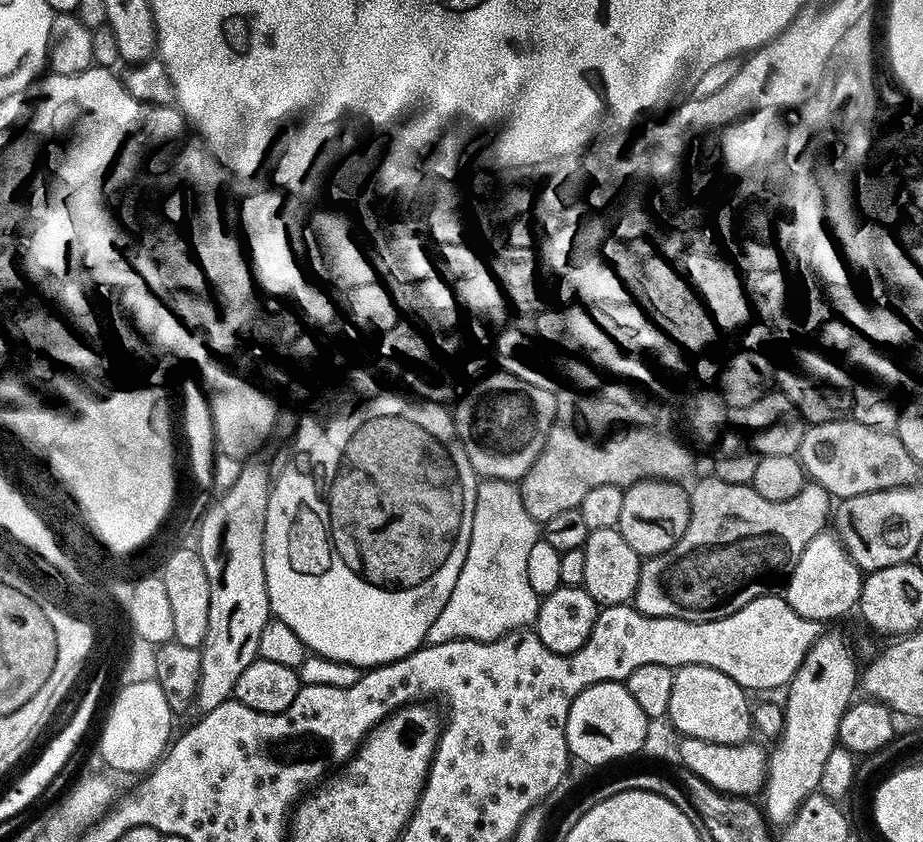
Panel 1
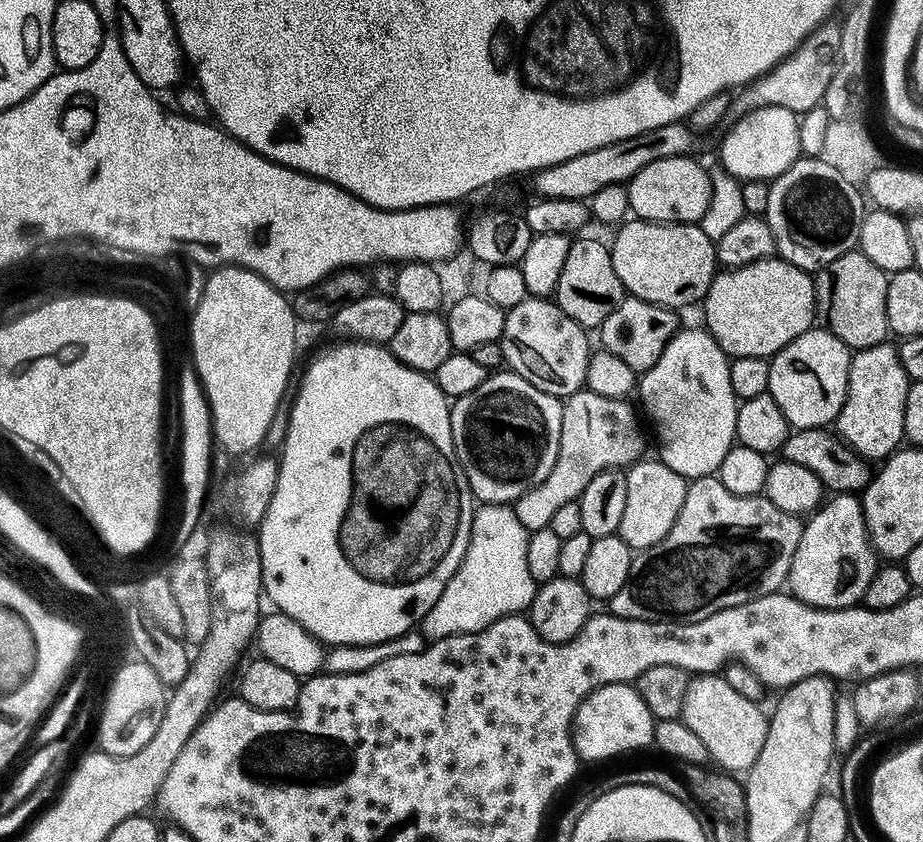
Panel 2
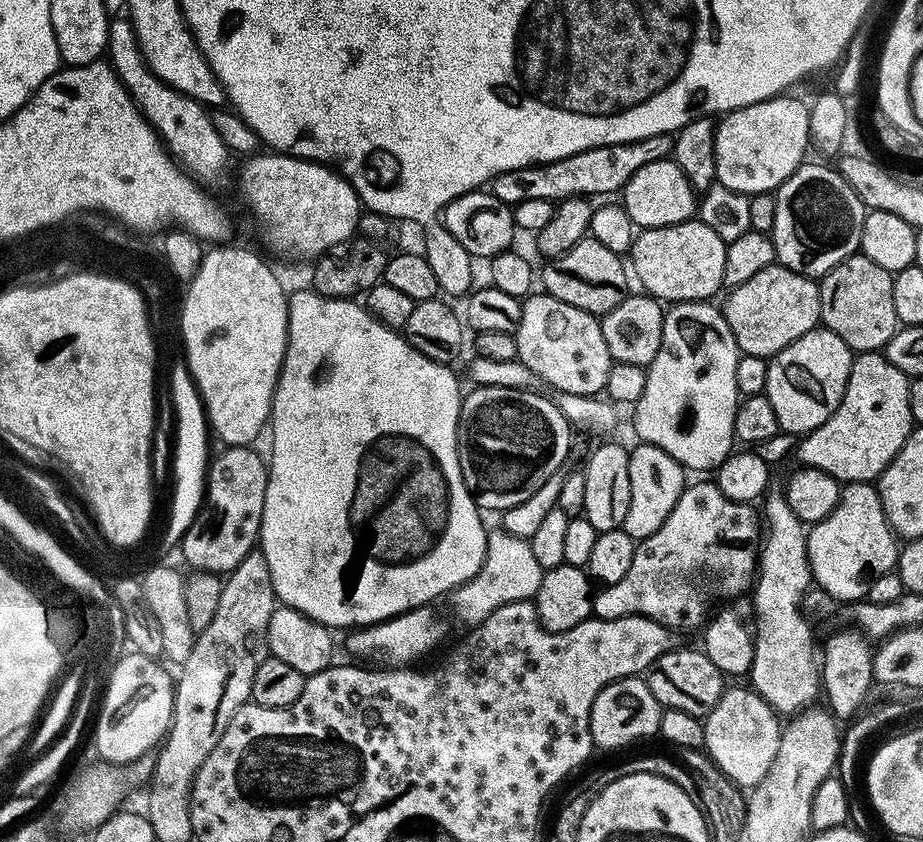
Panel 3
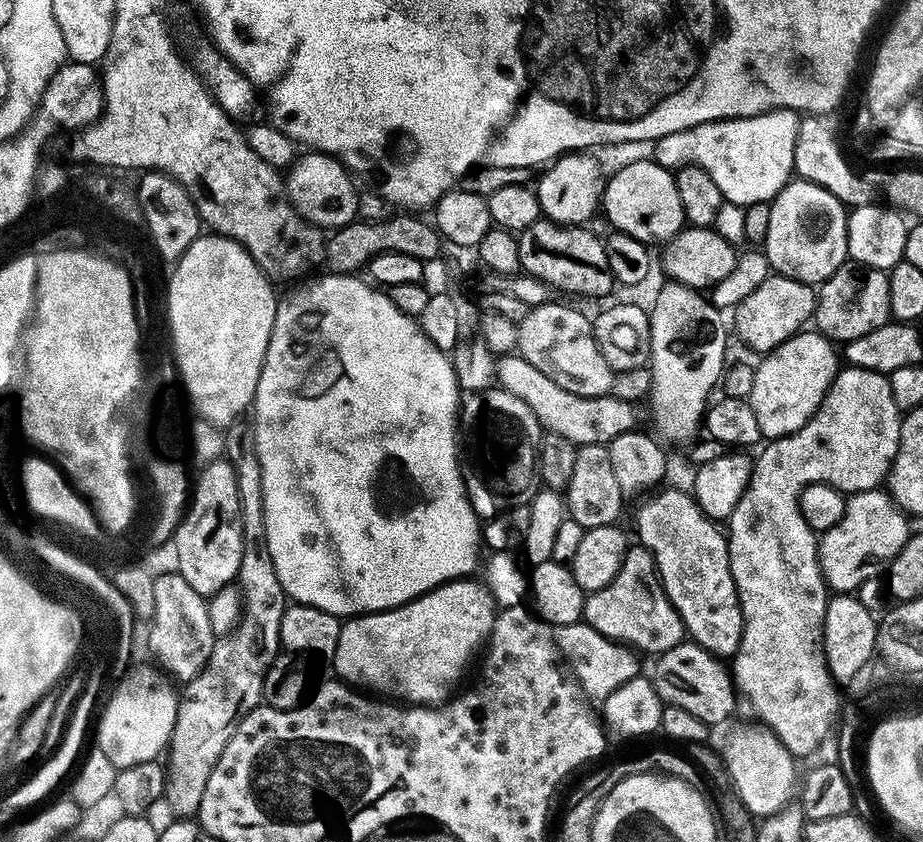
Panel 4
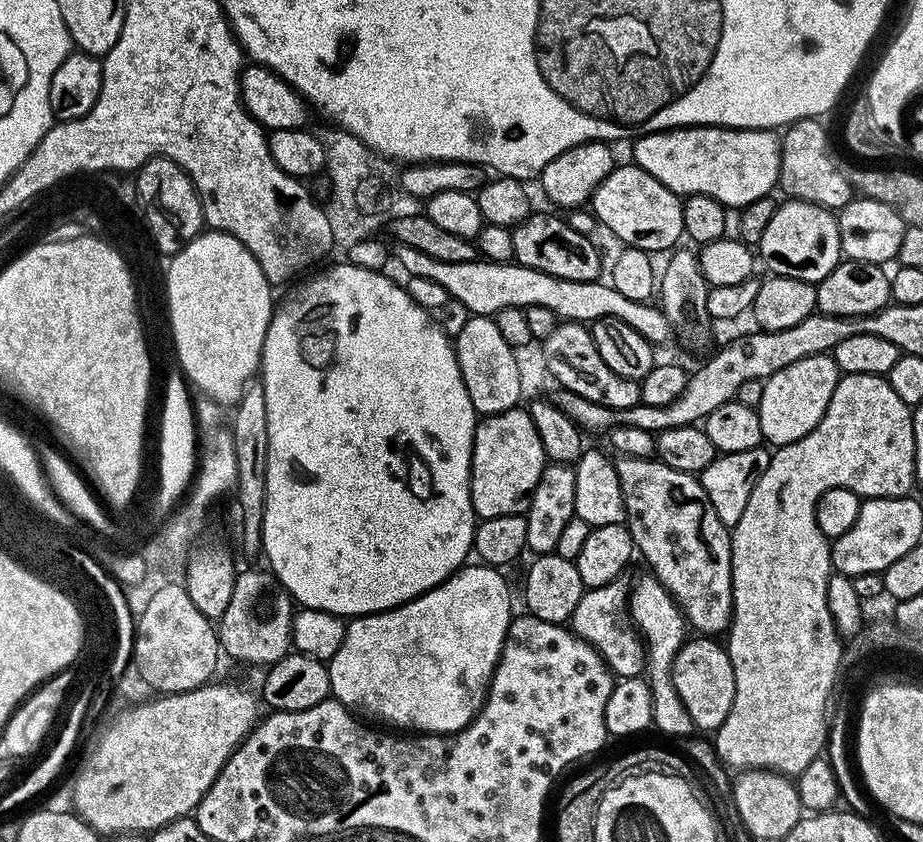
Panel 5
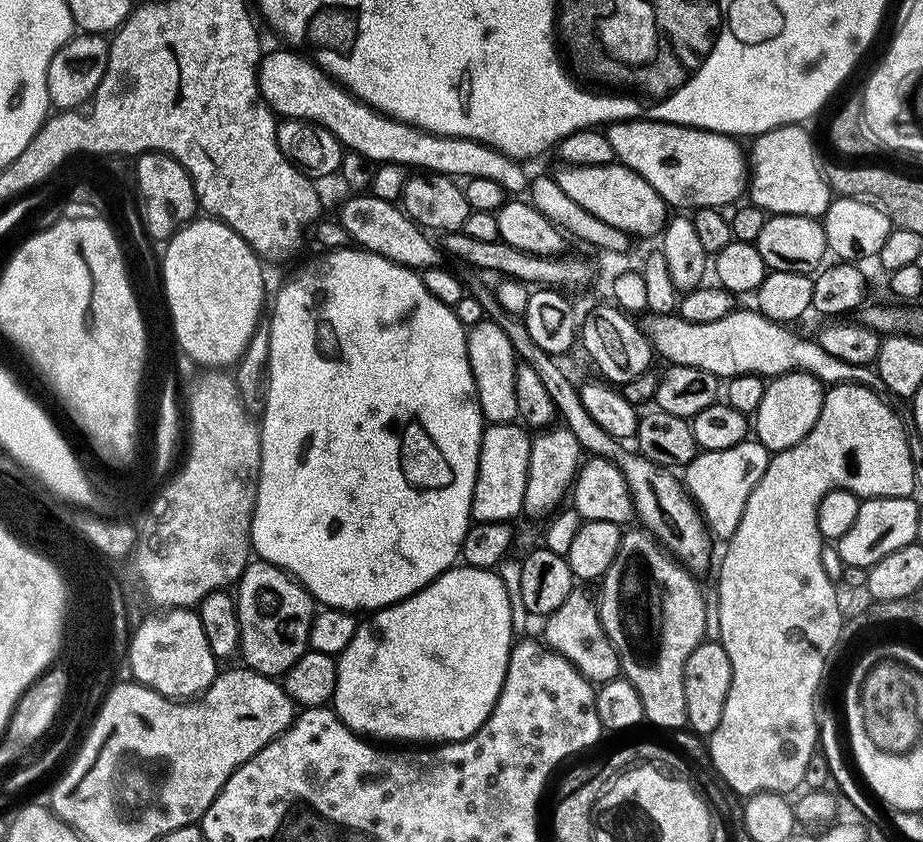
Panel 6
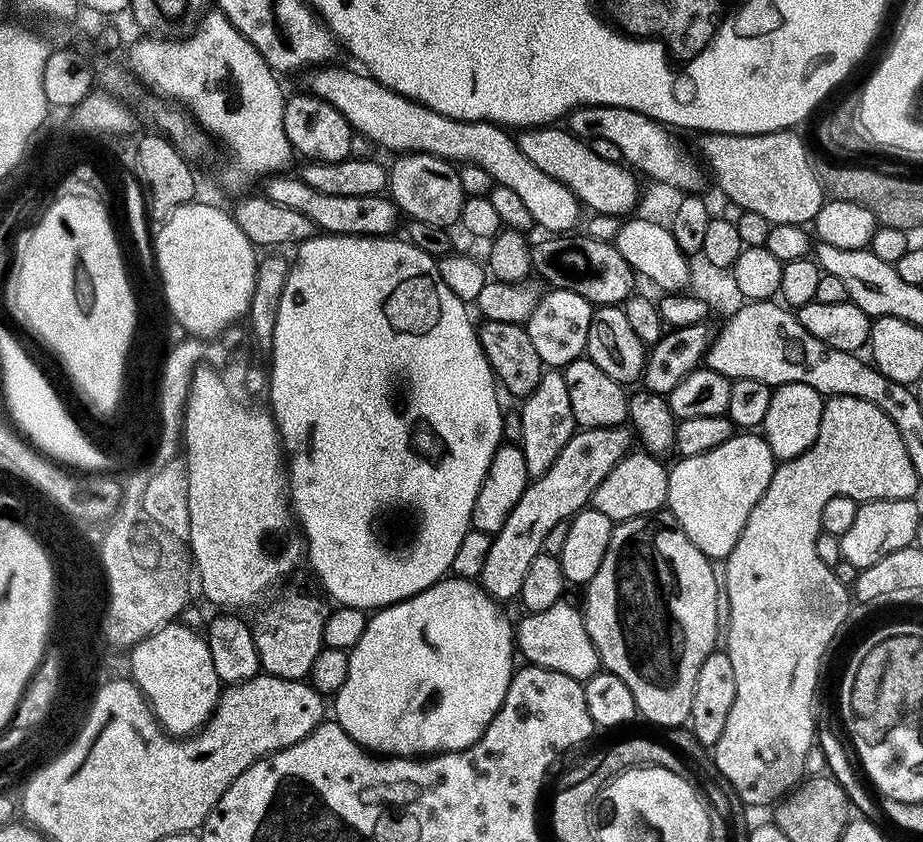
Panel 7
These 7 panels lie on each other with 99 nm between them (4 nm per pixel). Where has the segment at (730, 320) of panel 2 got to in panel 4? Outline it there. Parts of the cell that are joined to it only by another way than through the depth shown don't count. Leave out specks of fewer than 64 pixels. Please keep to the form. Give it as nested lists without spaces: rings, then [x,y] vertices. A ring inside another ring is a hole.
[[[769,274],[766,282],[750,294],[734,309],[736,328],[740,336],[759,354],[767,354],[780,344],[785,344],[791,336],[805,327],[813,319],[816,311],[816,292],[813,285],[803,284],[785,276]]]

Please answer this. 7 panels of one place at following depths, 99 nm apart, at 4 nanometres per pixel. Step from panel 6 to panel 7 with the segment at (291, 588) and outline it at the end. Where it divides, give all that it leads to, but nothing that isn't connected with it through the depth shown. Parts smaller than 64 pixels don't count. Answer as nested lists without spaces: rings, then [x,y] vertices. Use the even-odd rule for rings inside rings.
[[[288,592],[284,600],[267,604],[259,609],[261,612],[257,614],[256,621],[251,621],[250,624],[261,669],[269,676],[287,680],[311,677],[314,658],[318,658],[320,649],[324,647],[329,605],[324,605],[318,597],[311,596],[308,592]]]

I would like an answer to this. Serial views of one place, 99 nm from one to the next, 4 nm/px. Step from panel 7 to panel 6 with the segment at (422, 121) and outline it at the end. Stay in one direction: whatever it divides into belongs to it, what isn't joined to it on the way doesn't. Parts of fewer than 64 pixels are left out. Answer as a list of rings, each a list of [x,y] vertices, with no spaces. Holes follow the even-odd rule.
[[[279,46],[273,52],[265,51],[256,71],[260,96],[277,117],[285,120],[308,120],[324,127],[347,151],[356,151],[373,165],[400,164],[407,170],[437,172],[443,176],[461,178],[490,178],[498,182],[505,193],[520,194],[529,187],[530,176],[524,173],[525,165],[490,146],[470,138],[436,136],[413,124],[395,120],[364,104],[353,96],[344,85],[322,71],[315,59],[308,60],[299,51],[288,46]]]

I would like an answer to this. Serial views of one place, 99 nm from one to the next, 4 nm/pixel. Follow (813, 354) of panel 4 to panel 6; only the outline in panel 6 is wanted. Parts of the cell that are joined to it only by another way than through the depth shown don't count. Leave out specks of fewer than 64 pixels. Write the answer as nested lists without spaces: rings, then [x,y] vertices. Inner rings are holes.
[[[787,372],[785,376],[769,379],[762,394],[762,406],[754,414],[755,439],[765,444],[772,454],[802,442],[814,422],[818,422],[818,414],[822,414],[825,391],[818,378],[805,372]]]

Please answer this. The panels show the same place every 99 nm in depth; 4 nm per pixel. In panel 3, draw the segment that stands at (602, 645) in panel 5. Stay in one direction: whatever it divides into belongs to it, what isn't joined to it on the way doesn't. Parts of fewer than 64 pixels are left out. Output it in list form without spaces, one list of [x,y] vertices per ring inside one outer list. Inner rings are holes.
[[[711,479],[704,480],[701,484],[689,483],[678,498],[674,510],[670,510],[666,522],[662,522],[662,526],[654,534],[650,534],[650,538],[637,543],[634,562],[630,562],[630,570],[626,570],[622,582],[601,587],[593,595],[592,616],[597,620],[645,616],[673,630],[694,627],[704,612],[704,592],[700,589],[699,580],[719,570],[720,552],[726,559],[740,564],[748,547],[761,539],[762,524],[758,519],[757,509],[755,512],[752,508],[755,507],[751,503],[737,504],[735,500],[727,500]]]

